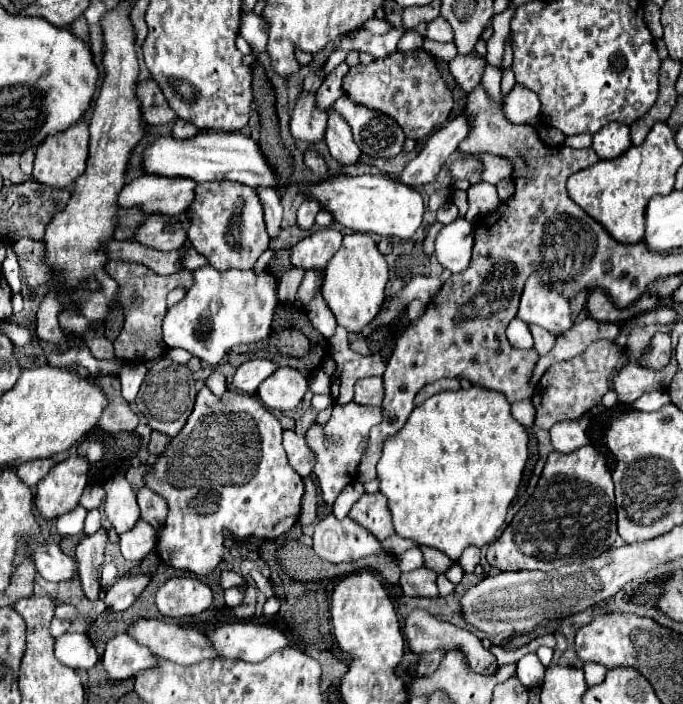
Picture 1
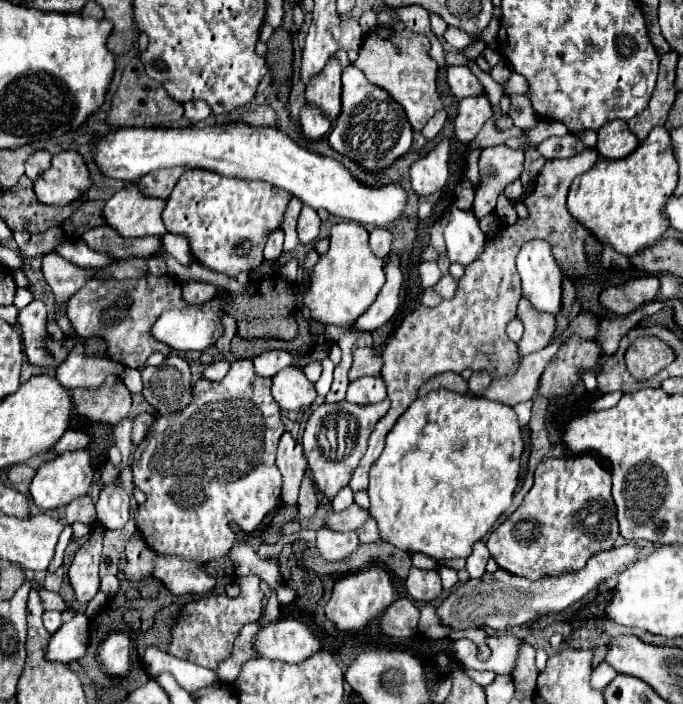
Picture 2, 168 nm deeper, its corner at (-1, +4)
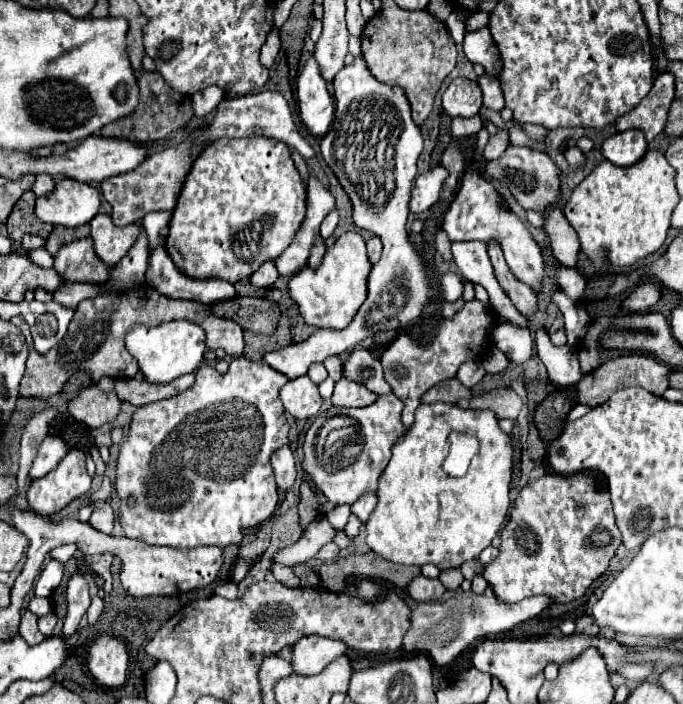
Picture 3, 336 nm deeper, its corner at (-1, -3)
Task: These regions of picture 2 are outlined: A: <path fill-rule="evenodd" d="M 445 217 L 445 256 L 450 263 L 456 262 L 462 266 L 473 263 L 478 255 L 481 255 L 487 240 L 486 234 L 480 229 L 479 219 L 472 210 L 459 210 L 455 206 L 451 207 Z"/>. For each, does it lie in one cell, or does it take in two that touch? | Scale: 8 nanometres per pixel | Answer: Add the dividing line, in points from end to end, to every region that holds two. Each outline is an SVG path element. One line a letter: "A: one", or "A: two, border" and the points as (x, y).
A: one

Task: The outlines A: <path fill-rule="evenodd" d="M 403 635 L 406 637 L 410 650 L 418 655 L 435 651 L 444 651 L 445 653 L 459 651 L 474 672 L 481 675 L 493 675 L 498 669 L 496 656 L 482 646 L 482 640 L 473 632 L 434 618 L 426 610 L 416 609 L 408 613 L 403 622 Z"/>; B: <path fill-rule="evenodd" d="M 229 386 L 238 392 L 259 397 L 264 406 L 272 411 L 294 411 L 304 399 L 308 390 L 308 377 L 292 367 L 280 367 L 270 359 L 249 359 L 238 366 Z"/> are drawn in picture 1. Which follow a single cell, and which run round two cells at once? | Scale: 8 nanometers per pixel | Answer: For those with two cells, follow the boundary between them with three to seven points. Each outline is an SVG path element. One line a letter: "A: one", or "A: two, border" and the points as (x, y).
A: one
B: two, border (280, 367), (256, 389), (256, 394)

